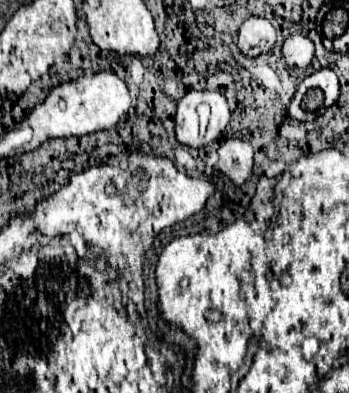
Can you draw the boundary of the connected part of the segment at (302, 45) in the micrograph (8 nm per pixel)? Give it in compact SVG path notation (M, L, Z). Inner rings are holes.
M291 34L289 38L285 38L281 48L287 66L293 70L305 70L313 60L313 52L315 52L313 42L301 34Z

